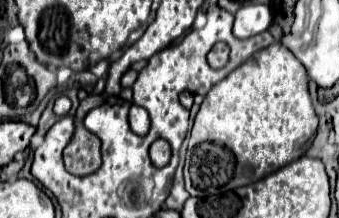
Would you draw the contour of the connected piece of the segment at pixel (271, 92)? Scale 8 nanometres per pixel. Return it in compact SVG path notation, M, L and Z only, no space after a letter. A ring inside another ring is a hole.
M271 43L267 49L251 55L243 65L219 81L203 99L189 137L185 159L185 189L189 195L227 193L239 185L249 185L283 165L299 159L309 149L309 141L319 125L317 113L309 95L309 77L299 59L281 43Z

